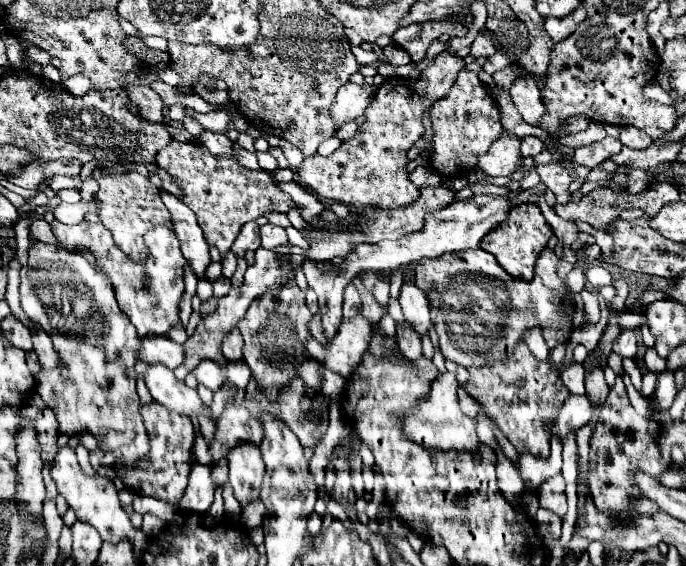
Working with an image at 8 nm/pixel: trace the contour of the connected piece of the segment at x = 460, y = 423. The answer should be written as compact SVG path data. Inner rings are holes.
M445 372L439 374L437 380L431 386L429 396L425 402L421 402L411 416L405 418L405 436L417 444L425 444L427 448L441 448L441 450L457 450L457 452L469 452L477 454L479 452L479 440L475 430L471 428L471 418L465 416L459 408L457 400L457 380L455 374Z

